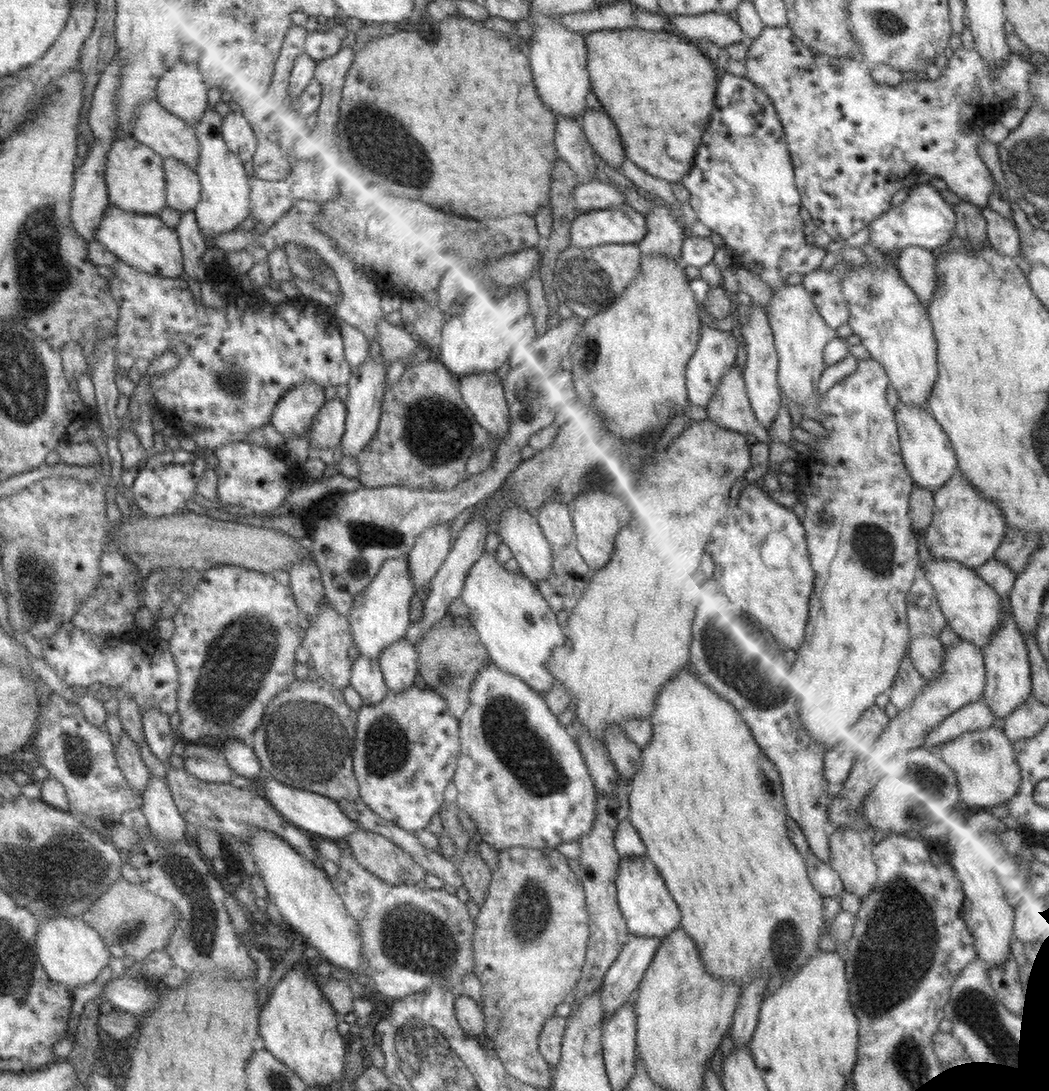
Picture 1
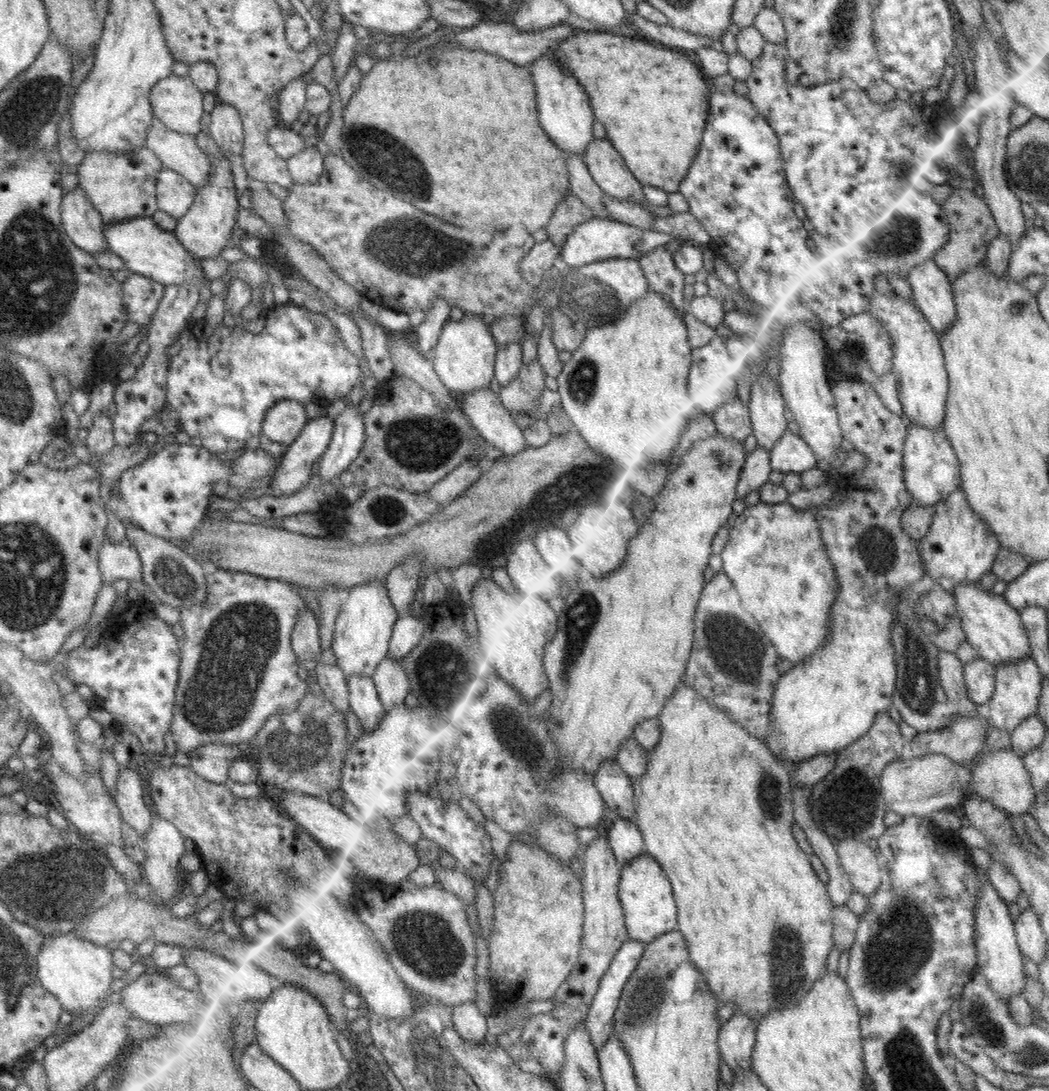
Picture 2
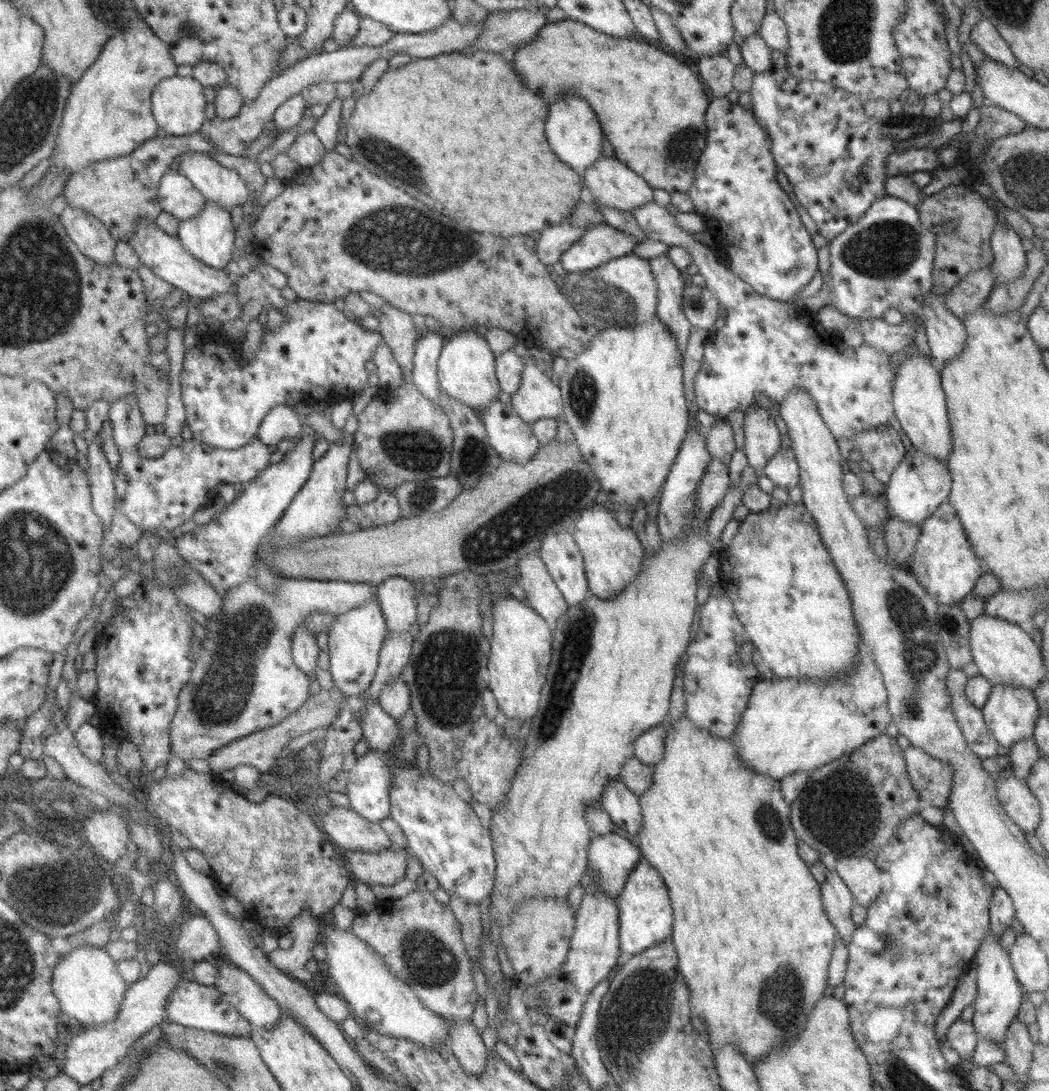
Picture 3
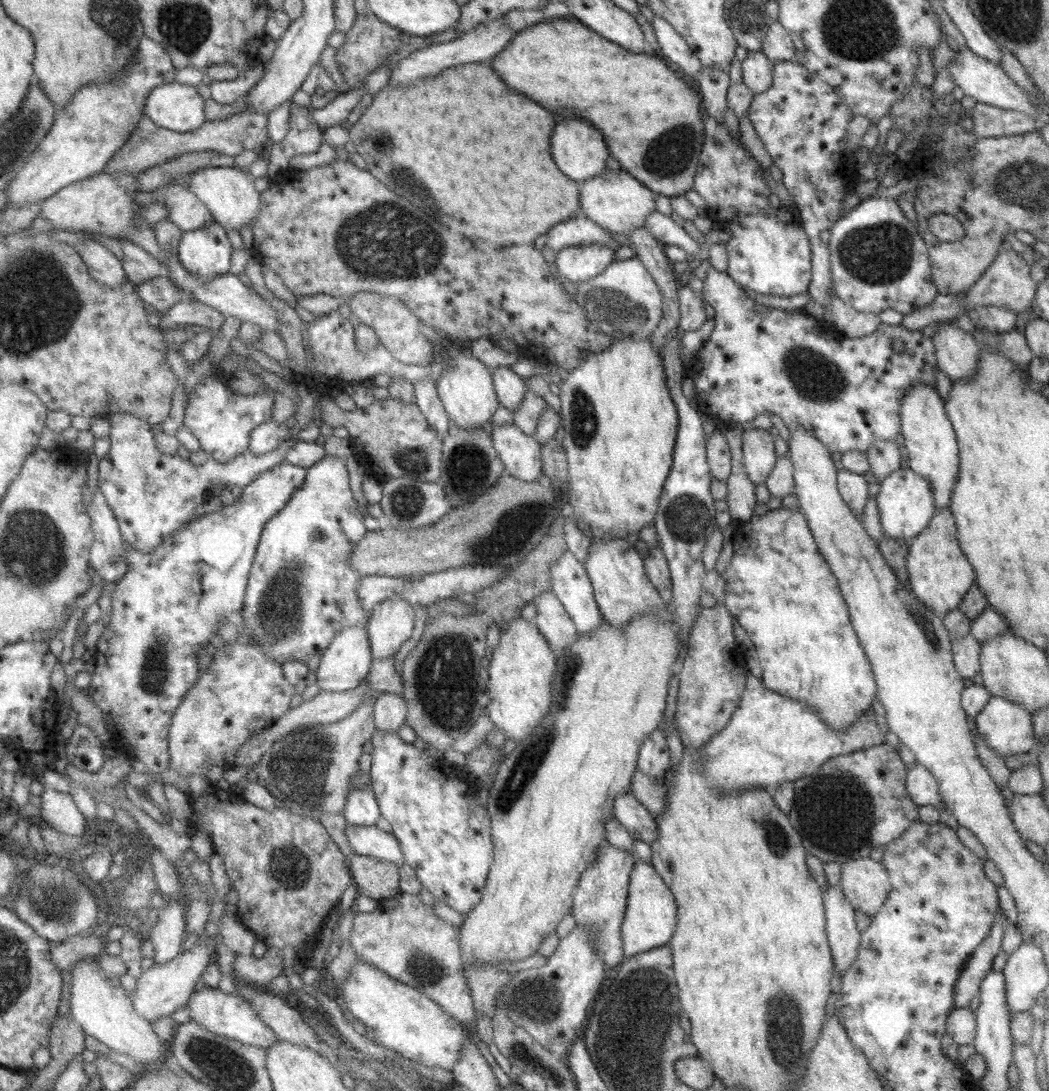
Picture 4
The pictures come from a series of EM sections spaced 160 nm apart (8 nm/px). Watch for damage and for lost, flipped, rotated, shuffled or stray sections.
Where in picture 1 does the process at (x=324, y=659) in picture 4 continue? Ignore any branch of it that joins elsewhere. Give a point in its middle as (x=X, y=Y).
(x=379, y=615)

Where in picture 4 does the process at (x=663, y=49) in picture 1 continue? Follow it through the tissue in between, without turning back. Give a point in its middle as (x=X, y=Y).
(x=650, y=116)

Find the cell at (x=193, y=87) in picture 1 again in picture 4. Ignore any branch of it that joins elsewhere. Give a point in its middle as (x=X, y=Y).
(x=176, y=106)

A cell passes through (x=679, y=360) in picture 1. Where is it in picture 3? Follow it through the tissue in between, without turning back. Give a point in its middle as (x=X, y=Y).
(x=623, y=397)

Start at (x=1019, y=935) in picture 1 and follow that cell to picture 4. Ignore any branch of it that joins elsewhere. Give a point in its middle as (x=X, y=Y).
(x=1025, y=973)

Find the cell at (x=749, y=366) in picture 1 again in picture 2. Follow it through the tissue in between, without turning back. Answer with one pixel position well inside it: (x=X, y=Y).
(x=768, y=424)

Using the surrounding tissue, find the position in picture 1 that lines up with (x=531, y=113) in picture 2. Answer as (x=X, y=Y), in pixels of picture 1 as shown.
(x=532, y=105)

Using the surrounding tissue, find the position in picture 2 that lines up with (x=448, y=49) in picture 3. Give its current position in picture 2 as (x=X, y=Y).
(x=444, y=53)

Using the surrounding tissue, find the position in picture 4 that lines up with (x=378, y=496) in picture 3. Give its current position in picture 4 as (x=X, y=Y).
(x=378, y=496)

